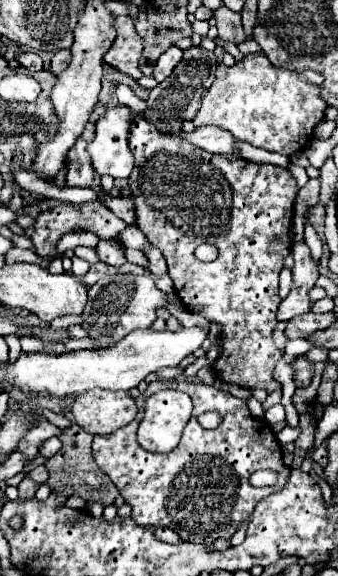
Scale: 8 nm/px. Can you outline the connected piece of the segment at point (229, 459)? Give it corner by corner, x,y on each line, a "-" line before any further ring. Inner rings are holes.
156,381
136,399
136,405
138,417
130,425
110,437
94,437
92,455
100,471
114,481
126,503
132,505
132,517
138,525
168,527
178,533
182,541
210,545
220,537
230,539
240,523
252,515
258,501
286,485
290,467
282,463
282,447
272,427
264,419
254,419
250,415
246,401
204,383
-
160,389
178,389
190,395
194,409
182,433
182,441
174,451
148,453
138,445
136,429
142,419
144,401
-
212,409
220,411
224,417
218,431
206,431
196,421
200,413
-
260,469
278,473
276,485
264,489
252,487
250,475

